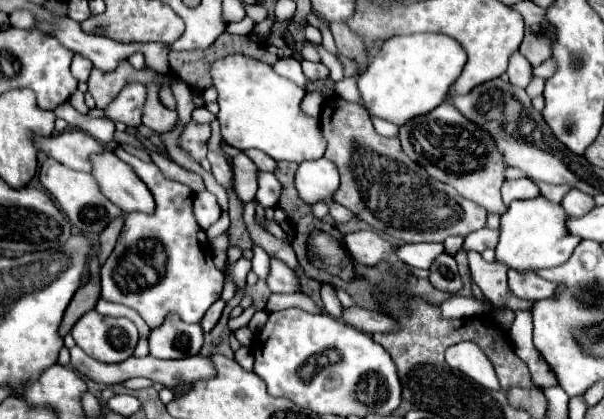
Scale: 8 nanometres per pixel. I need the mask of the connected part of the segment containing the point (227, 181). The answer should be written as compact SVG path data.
M207 152L207 160L211 162L215 180L217 180L221 186L231 186L233 172L231 172L231 166L227 164L227 160L225 160L219 152Z

